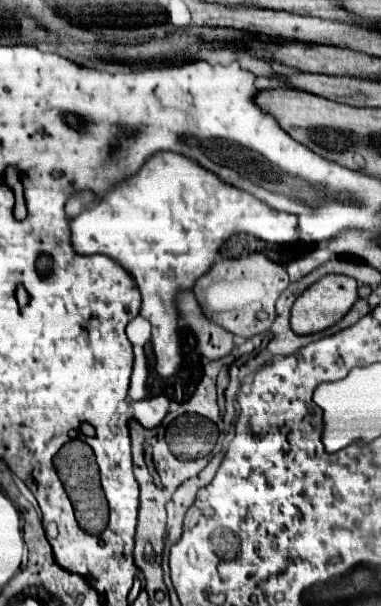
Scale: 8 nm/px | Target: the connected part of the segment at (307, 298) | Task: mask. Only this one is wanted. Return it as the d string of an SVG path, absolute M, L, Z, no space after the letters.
M325 275L317 283L313 283L297 301L293 303L291 309L291 329L297 335L309 335L309 333L319 333L349 313L353 303L357 301L357 281L345 275Z

